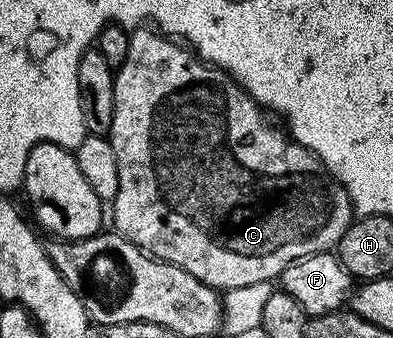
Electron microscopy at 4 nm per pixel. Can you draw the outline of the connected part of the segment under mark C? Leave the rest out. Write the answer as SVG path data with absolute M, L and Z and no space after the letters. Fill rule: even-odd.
M146 25L131 30L127 56L114 72L114 104L108 136L112 149L116 149L116 166L120 168L120 189L112 200L113 230L153 259L176 265L184 269L184 273L192 273L196 281L204 281L204 285L213 287L219 293L257 283L270 283L277 280L283 269L292 265L292 261L337 248L340 237L344 237L352 222L348 193L330 176L326 166L311 151L290 138L281 126L273 127L269 118L271 116L258 106L257 101L231 75L219 67L203 63L189 47Z

